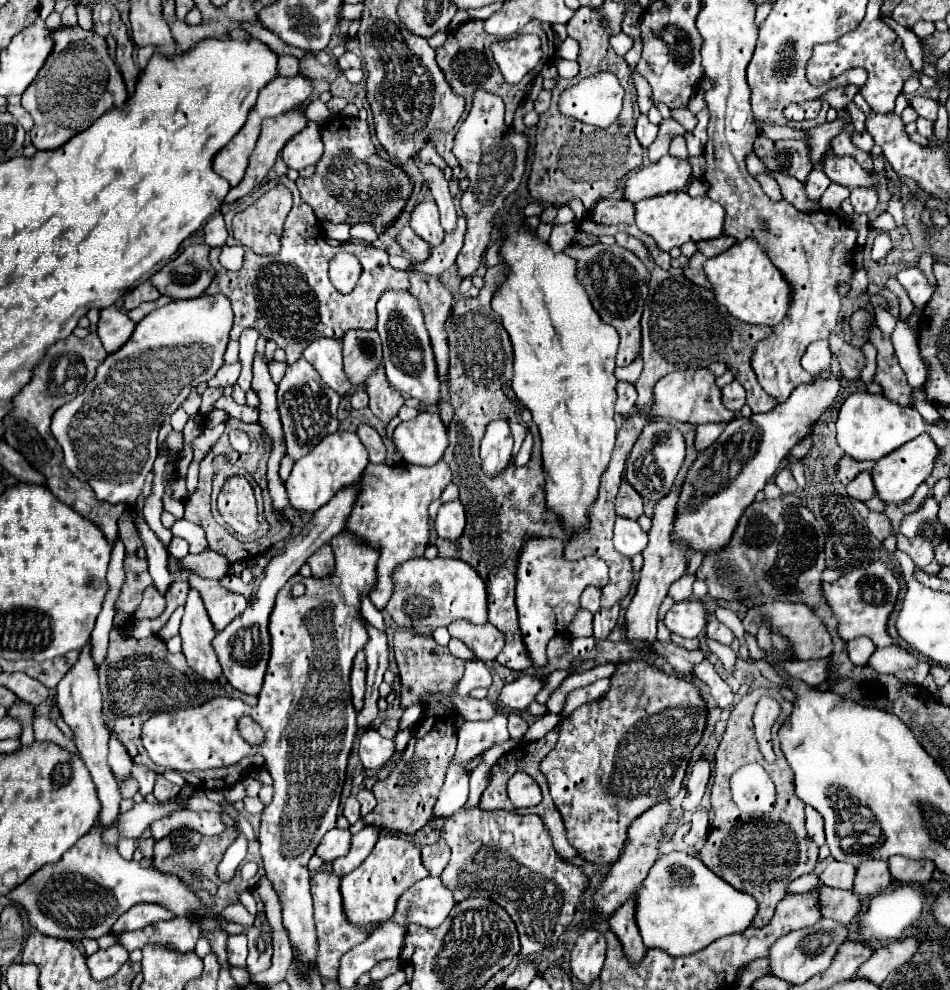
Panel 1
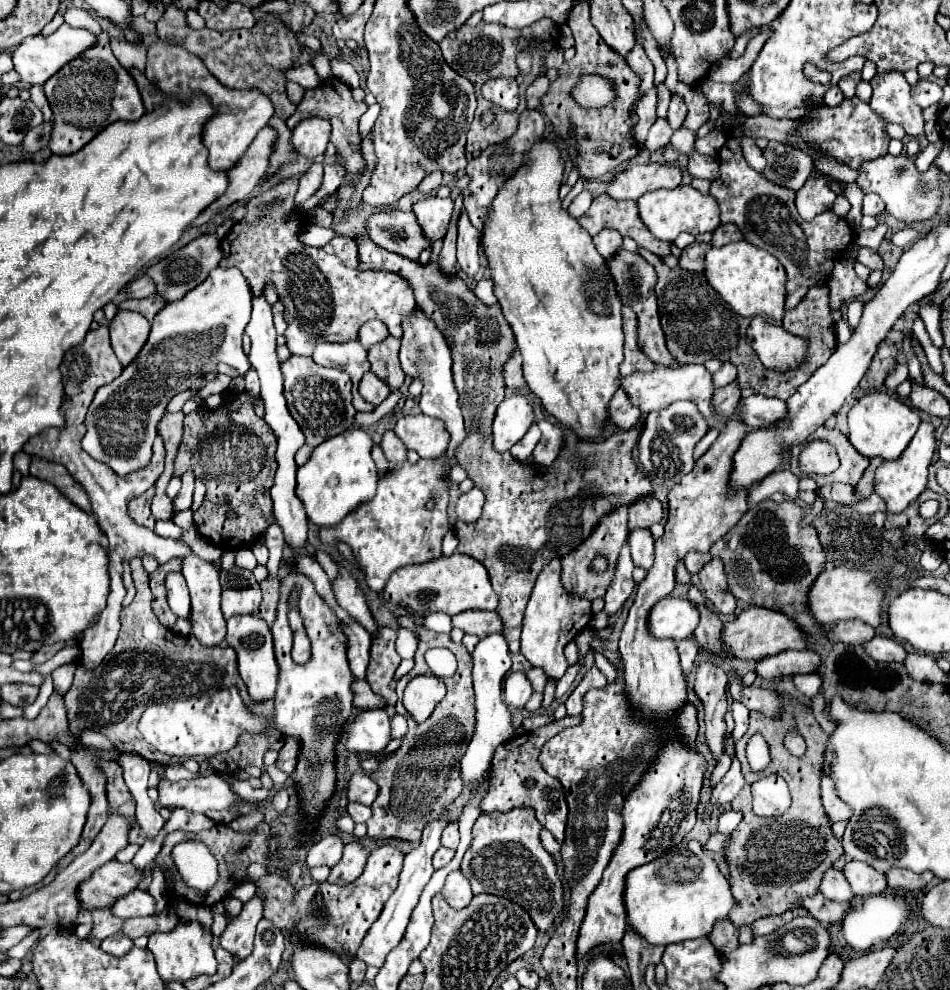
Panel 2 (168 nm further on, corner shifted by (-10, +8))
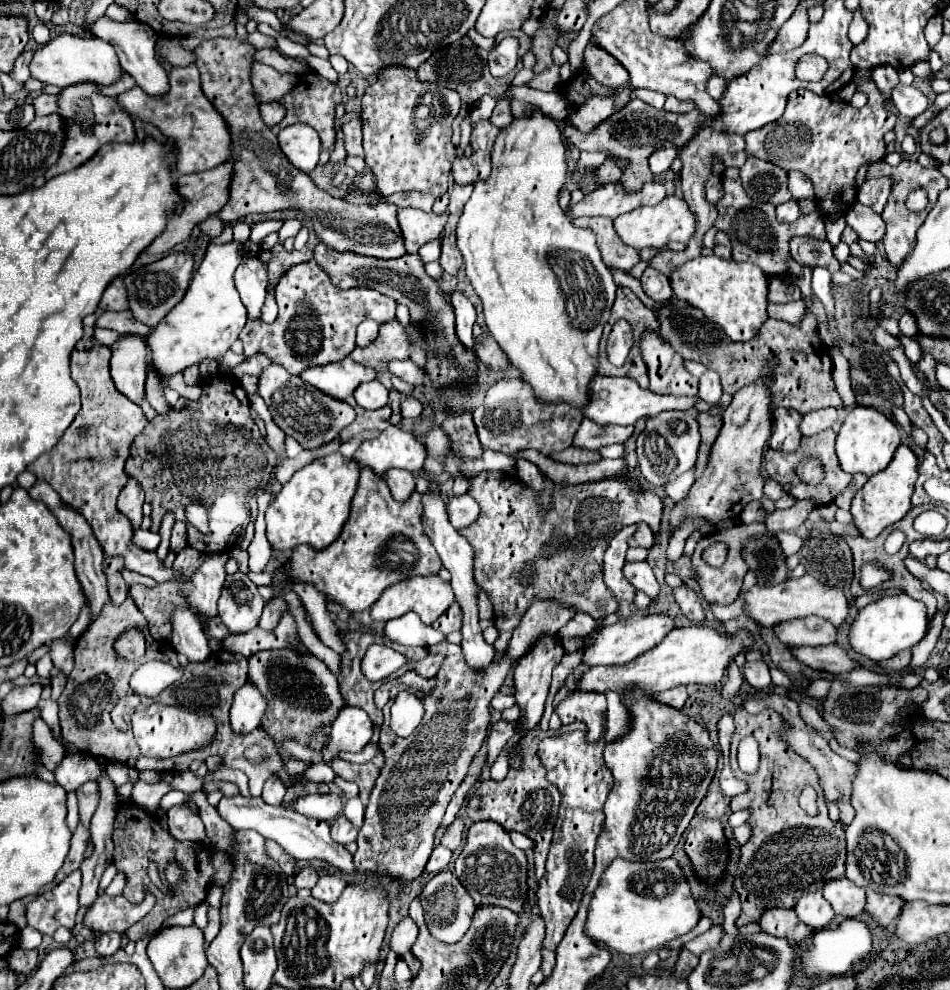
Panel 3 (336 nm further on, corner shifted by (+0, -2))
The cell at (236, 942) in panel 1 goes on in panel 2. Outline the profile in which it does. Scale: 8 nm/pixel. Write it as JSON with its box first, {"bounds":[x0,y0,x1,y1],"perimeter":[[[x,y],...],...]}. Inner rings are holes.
{"bounds":[221,896,263,960],"perimeter":[[[255,896],[253,900],[243,904],[241,914],[227,924],[227,930],[221,936],[221,946],[229,950],[233,956],[237,956],[239,960],[245,960],[253,950],[255,926],[261,918],[261,912],[263,912],[263,904]]]}

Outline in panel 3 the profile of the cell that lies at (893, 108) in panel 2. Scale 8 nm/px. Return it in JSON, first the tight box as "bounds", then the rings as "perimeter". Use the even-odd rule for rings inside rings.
{"bounds":[873,66,899,114],"perimeter":[[[877,66],[877,68],[873,70],[873,80],[875,80],[877,88],[879,88],[883,94],[887,94],[887,110],[891,110],[893,114],[897,114],[897,110],[895,110],[891,98],[889,98],[893,86],[899,82],[897,70],[895,70],[893,66]]]}

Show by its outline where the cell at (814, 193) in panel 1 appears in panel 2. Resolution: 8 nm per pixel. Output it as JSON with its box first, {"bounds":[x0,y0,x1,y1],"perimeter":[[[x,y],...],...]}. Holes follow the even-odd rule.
{"bounds":[797,176,837,220],"perimeter":[[[811,176],[801,190],[797,190],[797,210],[803,220],[813,220],[817,214],[831,210],[837,194],[831,190],[831,176]]]}

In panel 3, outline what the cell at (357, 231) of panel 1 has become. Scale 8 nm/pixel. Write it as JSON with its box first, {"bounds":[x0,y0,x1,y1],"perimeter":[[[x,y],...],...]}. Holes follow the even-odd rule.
{"bounds":[363,68,461,196],"perimeter":[[[387,68],[363,96],[363,148],[367,166],[375,172],[381,196],[395,192],[445,194],[451,182],[451,162],[455,146],[451,142],[451,122],[459,114],[461,98],[455,90],[435,92],[437,86],[419,82],[415,70]]]}

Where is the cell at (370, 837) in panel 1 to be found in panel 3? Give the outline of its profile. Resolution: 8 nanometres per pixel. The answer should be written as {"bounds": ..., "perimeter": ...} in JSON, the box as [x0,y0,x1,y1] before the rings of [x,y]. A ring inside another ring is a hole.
{"bounds":[311,874,345,902],"perimeter":[[[321,874],[319,876],[319,882],[315,884],[315,888],[311,890],[311,896],[321,900],[321,902],[335,902],[341,892],[345,890],[345,882],[337,876],[337,874]]]}

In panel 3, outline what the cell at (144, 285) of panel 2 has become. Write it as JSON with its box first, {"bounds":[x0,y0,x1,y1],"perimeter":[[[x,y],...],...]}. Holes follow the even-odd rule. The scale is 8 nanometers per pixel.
{"bounds":[99,278,129,310],"perimeter":[[[115,278],[115,282],[111,282],[111,286],[107,286],[107,290],[103,292],[103,298],[99,302],[99,308],[101,310],[129,310],[125,284],[121,278]]]}

